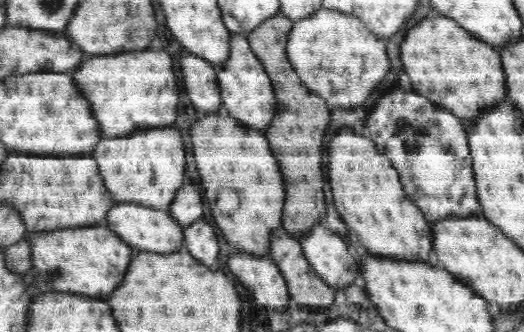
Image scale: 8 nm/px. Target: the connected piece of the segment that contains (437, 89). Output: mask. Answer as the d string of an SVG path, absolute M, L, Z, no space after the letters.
M424 18L406 34L401 50L402 65L414 90L466 123L478 121L507 98L507 78L500 52L470 36L450 18Z

